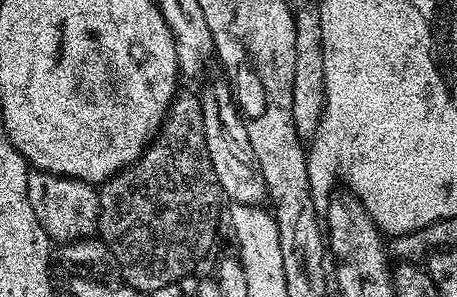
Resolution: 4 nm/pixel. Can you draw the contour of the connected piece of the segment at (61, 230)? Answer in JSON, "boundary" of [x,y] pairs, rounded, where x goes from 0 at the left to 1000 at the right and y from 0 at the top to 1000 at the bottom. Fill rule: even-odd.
{"boundary":[[[68,569],[61,593],[61,677],[70,684],[70,714],[79,714],[79,741],[88,741],[88,768],[127,822],[166,815],[199,798],[214,768],[214,640],[195,613],[177,613],[173,599],[142,599],[138,586],[107,586],[94,572]]]}

